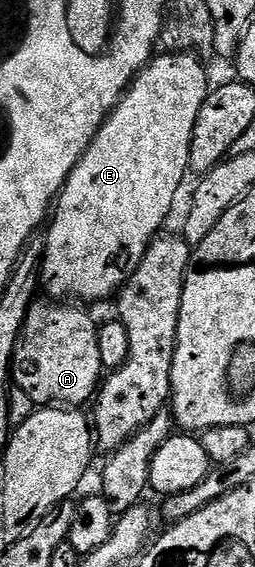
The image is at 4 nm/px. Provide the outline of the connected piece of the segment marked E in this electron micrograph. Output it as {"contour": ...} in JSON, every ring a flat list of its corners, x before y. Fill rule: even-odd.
{"contour":[[161,52,150,61,148,66,144,66,137,73,136,78,129,84,129,89,121,95,114,110,105,119,104,124,99,128,99,132,91,140,87,152,79,160,79,164,71,172,71,176,65,181,65,186,55,199,55,209,51,214,51,221,48,223,49,234,44,235,45,255,41,261,41,286,50,299,53,300,80,300,85,302,101,302,104,298,112,299,120,291,127,279,139,268,147,248,152,244,153,239,162,233,161,225,169,218,169,213,173,210,173,201,177,198,177,193,181,190,181,181,185,174,190,173,189,153,191,152,191,140,193,139,193,129,195,120,199,116,199,108,203,100,208,96,211,89,209,74,205,71,205,66,200,57,194,54,179,54,176,52]]}

